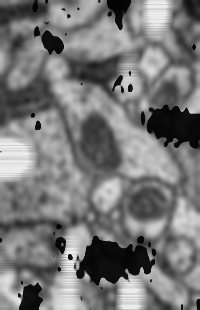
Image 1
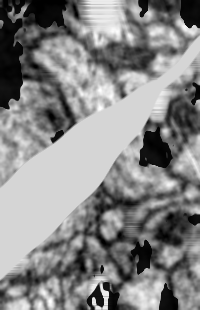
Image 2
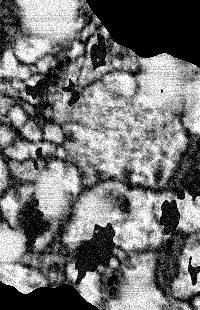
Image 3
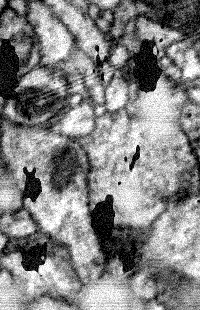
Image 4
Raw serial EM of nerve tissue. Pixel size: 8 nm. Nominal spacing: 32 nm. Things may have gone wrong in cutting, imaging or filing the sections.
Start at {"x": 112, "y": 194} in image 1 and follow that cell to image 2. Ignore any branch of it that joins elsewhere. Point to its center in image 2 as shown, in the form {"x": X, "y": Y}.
{"x": 111, "y": 222}

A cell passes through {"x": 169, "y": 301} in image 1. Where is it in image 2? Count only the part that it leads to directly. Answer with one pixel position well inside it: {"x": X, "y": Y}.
{"x": 148, "y": 293}

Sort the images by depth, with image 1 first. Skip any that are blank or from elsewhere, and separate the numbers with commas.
1, 4, 3, 2

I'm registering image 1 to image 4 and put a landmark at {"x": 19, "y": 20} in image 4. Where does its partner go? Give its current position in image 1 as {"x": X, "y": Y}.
{"x": 189, "y": 282}

